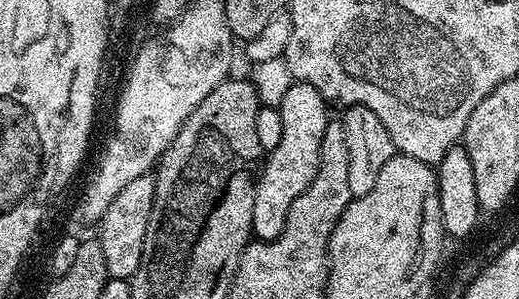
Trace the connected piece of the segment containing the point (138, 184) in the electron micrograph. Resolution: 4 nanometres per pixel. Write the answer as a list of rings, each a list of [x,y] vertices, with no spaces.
[[[152,173],[143,174],[131,180],[131,184],[123,184],[119,196],[112,198],[99,215],[99,222],[101,222],[99,241],[103,248],[103,256],[107,259],[109,277],[129,280],[136,270],[142,269],[147,220],[151,220],[154,200],[155,177]]]

